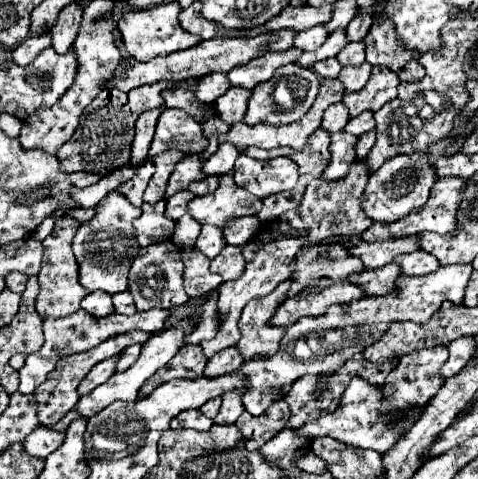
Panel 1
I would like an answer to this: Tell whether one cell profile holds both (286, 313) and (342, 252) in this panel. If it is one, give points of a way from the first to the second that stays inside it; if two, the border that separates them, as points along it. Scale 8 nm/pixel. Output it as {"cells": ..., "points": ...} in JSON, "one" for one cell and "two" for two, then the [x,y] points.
{"cells":"two","points":[[285,299],[295,297],[306,289],[318,286],[323,278],[328,278],[335,282],[347,279]]}

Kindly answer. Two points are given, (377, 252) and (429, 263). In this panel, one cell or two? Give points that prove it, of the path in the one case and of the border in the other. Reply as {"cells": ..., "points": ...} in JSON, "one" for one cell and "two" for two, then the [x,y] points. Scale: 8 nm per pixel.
{"cells":"two","points":[[393,262],[394,257],[397,257],[401,254],[413,253],[414,251],[417,251],[419,248]]}

